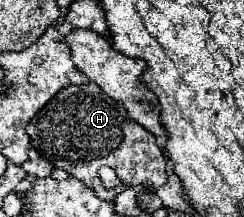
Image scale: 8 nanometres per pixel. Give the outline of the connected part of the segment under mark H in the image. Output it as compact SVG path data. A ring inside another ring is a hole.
M93 82L83 86L69 84L67 88L59 90L35 114L25 132L29 134L33 148L45 160L87 184L87 188L91 188L101 200L115 200L117 194L133 186L147 186L157 190L167 182L165 158L155 144L155 136L131 120L127 110L105 96L103 90ZM101 166L111 166L123 184L119 184L115 190L105 190L97 176Z

